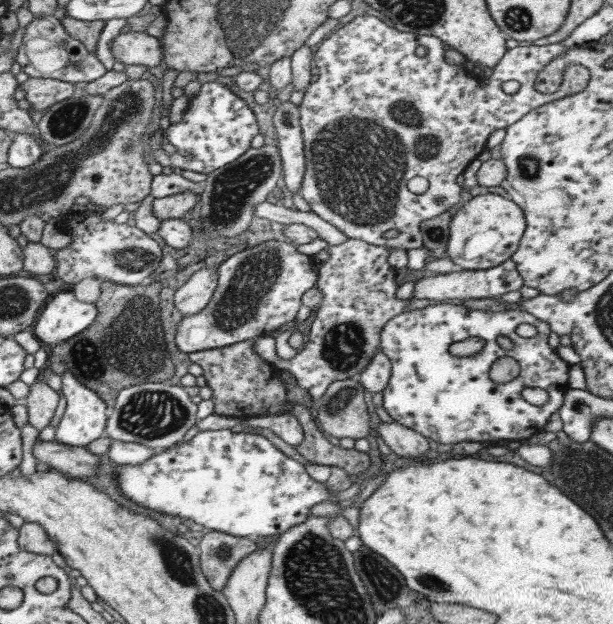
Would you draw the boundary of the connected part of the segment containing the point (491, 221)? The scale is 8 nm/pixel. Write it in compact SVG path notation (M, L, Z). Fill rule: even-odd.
M482 191L461 202L451 216L446 240L446 257L461 270L485 270L496 267L515 252L525 230L522 210L512 201Z

